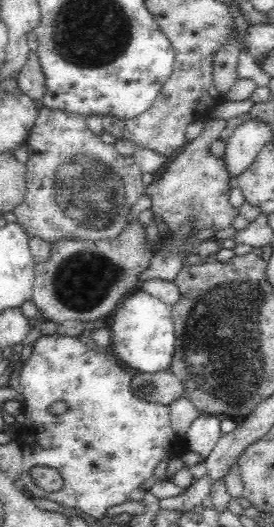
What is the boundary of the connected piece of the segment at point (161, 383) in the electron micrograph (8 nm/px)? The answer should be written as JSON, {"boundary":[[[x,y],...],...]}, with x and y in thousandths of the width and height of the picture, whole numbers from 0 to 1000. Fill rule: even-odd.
{"boundary":[[[573,704],[566,708],[500,706],[478,715],[478,744],[522,761],[617,769],[675,746],[653,715],[631,708]]]}

